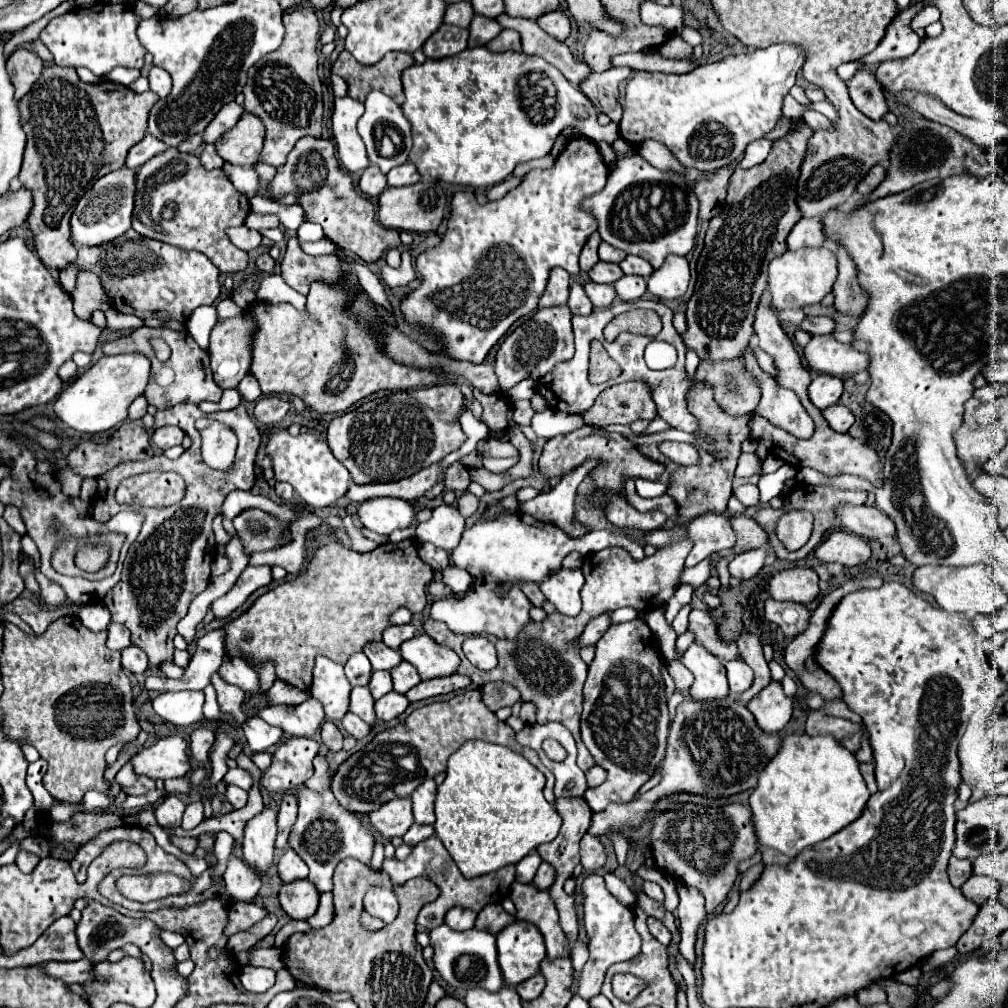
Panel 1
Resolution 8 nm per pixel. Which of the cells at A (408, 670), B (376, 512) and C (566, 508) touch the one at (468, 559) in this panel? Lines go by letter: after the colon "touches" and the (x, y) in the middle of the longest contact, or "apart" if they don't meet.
A: apart
B: apart
C: touches (544, 521)

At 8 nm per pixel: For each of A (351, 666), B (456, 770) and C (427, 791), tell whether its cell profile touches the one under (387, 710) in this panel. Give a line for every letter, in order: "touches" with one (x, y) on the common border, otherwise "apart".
A: apart
B: apart
C: apart

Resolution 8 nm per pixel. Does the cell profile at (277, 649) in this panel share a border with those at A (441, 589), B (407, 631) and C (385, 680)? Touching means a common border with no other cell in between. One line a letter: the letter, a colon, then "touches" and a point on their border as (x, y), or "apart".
A: touches (428, 584)
B: touches (383, 631)
C: apart

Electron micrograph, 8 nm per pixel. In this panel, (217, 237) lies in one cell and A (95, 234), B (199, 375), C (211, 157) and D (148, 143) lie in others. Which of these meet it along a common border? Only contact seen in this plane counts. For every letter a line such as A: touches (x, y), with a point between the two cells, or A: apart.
A: touches (134, 198)
B: apart
C: touches (205, 168)
D: touches (152, 157)

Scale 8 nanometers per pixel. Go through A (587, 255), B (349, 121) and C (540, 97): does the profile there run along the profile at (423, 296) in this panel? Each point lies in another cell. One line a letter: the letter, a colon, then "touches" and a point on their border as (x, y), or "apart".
A: touches (581, 250)
B: apart
C: touches (589, 138)

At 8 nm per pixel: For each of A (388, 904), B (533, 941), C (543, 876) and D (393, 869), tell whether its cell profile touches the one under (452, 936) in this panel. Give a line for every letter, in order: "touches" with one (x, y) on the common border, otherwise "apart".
A: apart
B: touches (497, 960)
C: apart
D: touches (436, 925)

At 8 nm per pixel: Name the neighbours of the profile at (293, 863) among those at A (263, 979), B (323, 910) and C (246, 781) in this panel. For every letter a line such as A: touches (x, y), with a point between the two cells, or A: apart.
A: apart
B: apart
C: apart

